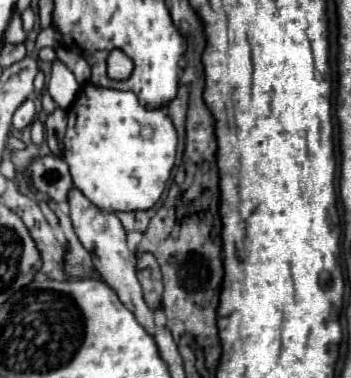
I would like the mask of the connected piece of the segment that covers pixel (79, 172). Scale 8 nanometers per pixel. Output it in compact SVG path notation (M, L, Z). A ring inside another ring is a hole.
M91 82L83 84L75 102L67 108L67 118L69 118L69 126L67 126L67 132L65 132L65 138L63 138L63 160L69 164L69 170L71 170L71 178L73 178L73 184L77 190L81 190L97 208L101 208L103 212L137 212L137 210L149 210L155 206L155 202L161 198L163 190L165 190L165 184L171 176L171 170L175 166L175 154L177 154L177 132L175 132L175 126L171 122L171 118L163 112L163 110L151 110L151 108L145 108L137 102L137 96L133 92L121 92L121 90L113 90L113 88L101 88L101 86L95 86ZM149 126L153 130L151 138L145 138L141 134L141 130Z

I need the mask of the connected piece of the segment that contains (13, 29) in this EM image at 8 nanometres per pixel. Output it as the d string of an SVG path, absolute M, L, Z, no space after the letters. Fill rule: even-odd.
M15 12L15 14L13 14L11 24L7 26L7 32L5 32L5 42L13 42L13 44L17 44L17 42L25 42L25 38L27 38L27 32L23 30L21 14L19 14L19 12Z

